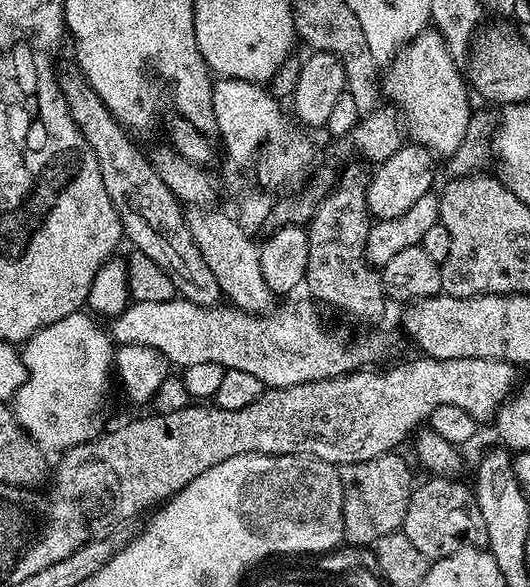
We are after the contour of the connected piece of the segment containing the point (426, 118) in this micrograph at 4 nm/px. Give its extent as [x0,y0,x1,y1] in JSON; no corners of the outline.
[380,29,472,156]

